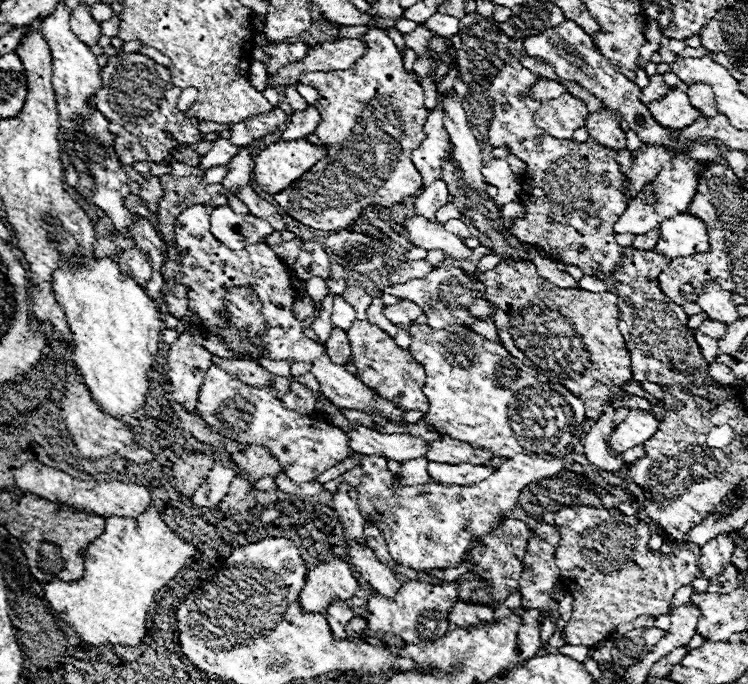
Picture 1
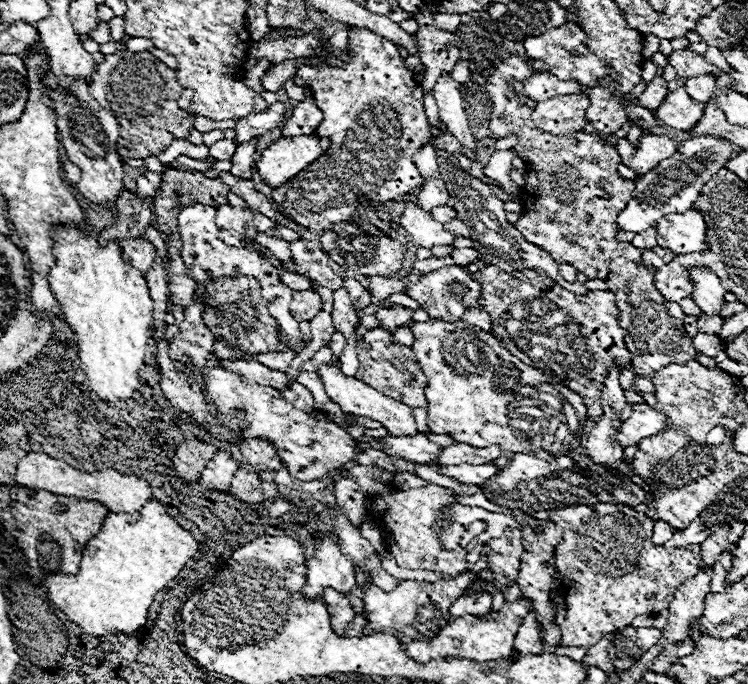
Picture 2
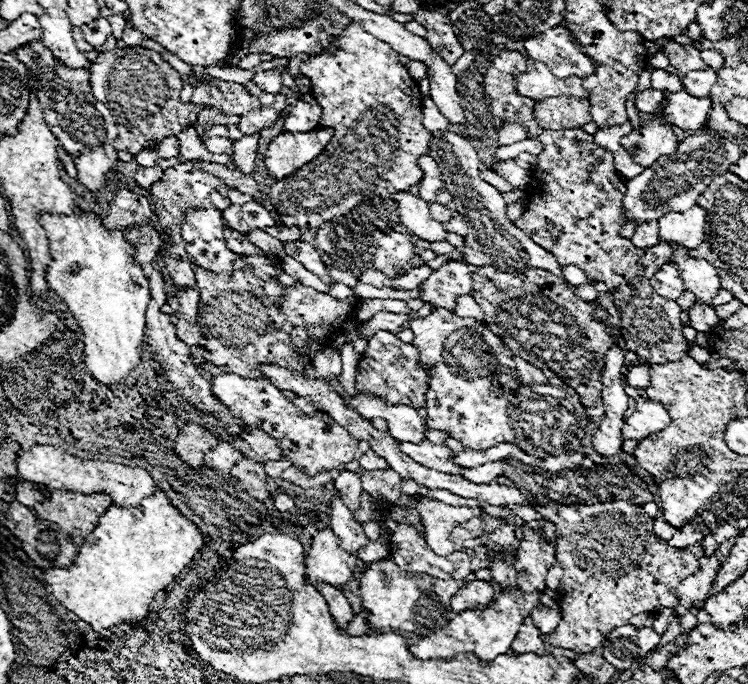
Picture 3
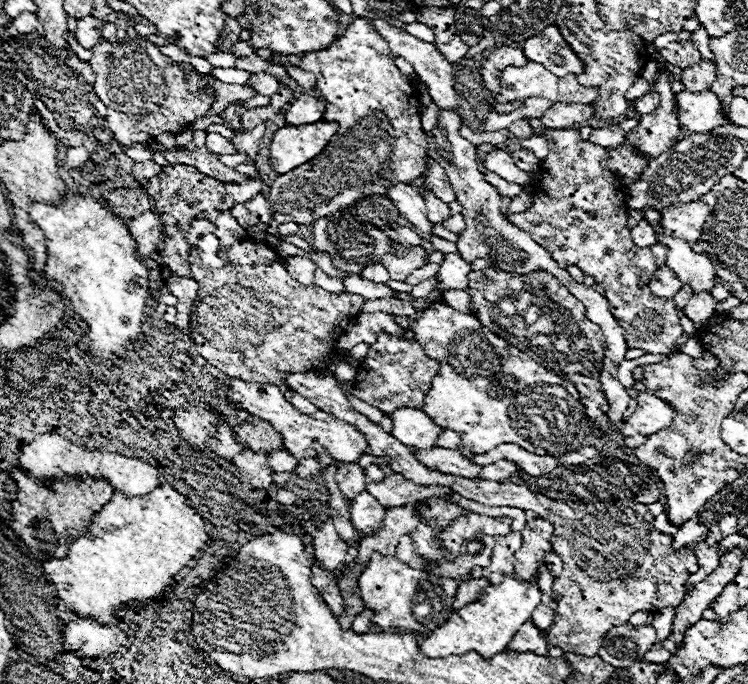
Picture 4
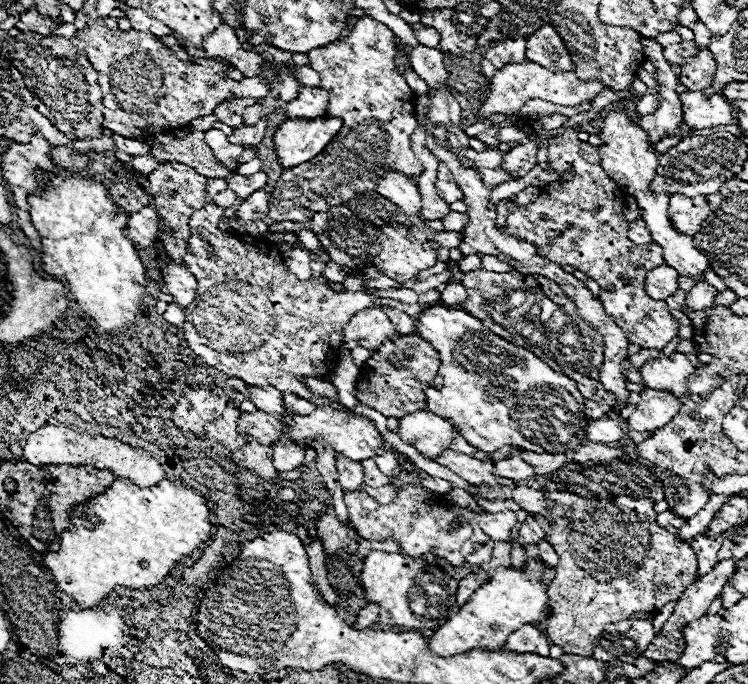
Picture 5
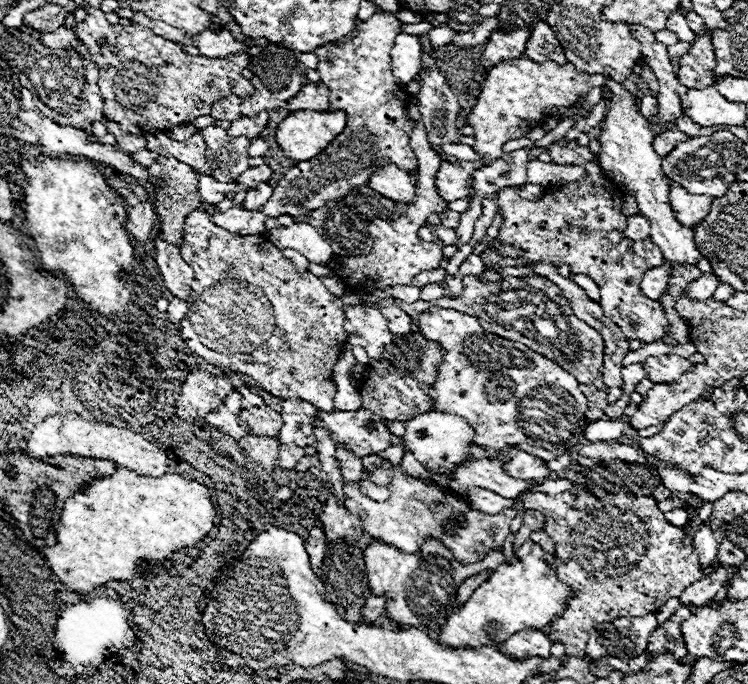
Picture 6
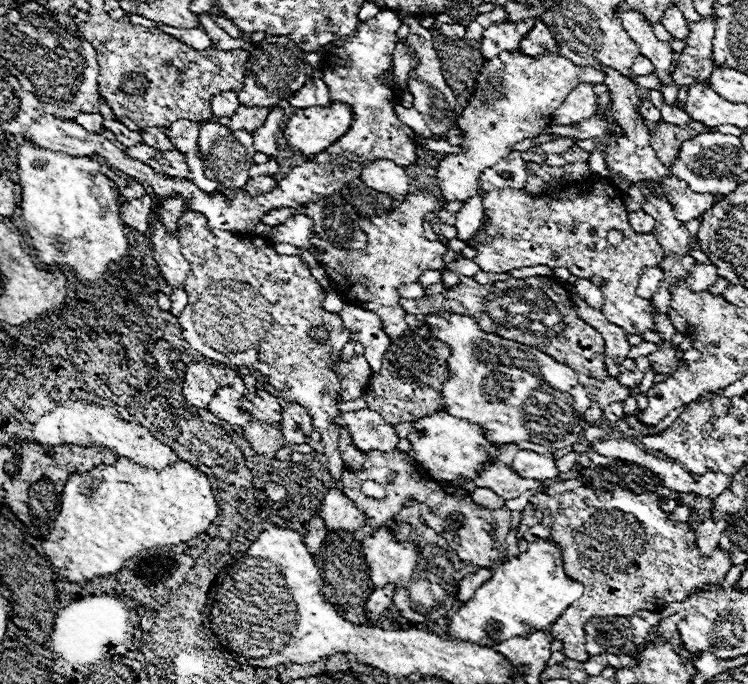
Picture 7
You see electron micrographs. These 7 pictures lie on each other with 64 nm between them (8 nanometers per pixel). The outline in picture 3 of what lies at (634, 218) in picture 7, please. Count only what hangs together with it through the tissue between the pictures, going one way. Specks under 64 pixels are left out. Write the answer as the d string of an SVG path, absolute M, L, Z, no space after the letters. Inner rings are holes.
M646 222L644 226L638 226L632 236L632 244L638 248L650 248L658 242L658 222Z

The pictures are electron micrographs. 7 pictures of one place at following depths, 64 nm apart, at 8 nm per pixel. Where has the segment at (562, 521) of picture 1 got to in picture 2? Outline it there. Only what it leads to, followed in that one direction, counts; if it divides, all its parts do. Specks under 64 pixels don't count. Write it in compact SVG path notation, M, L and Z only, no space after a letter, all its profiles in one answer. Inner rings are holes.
M580 504L548 510L552 522L562 528L562 542L556 548L556 568L562 574L566 586L566 620L560 624L560 646L582 646L592 648L598 640L614 630L628 626L634 616L654 616L666 610L674 600L676 588L700 572L700 560L686 548L664 548L652 542L654 520L644 512L636 512L628 504ZM586 542L586 552L576 552Z

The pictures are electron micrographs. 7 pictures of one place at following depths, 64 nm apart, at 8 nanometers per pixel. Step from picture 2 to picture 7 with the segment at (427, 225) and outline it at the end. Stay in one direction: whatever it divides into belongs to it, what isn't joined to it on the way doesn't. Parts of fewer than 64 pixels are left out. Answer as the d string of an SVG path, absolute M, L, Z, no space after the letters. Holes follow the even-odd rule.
M376 160L368 162L362 172L362 182L378 192L386 192L388 196L406 196L410 182L404 168L396 166L392 160Z

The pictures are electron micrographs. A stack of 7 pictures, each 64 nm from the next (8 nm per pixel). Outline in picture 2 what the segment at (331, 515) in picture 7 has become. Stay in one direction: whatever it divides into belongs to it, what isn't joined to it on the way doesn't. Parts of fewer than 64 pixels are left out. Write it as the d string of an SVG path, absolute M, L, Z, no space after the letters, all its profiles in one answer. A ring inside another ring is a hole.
M328 536L318 538L314 556L306 562L306 584L302 592L306 598L322 598L326 586L342 594L348 594L356 586L354 562L348 560Z

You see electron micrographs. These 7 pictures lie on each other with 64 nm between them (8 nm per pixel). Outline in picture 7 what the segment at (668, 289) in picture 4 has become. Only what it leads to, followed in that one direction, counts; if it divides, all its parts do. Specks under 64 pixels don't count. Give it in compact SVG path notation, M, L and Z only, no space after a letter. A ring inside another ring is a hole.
M648 268L648 270L642 270L640 272L640 282L638 282L638 290L636 294L640 298L646 298L646 300L652 300L652 296L656 294L658 290L658 284L662 280L664 272L660 268Z

